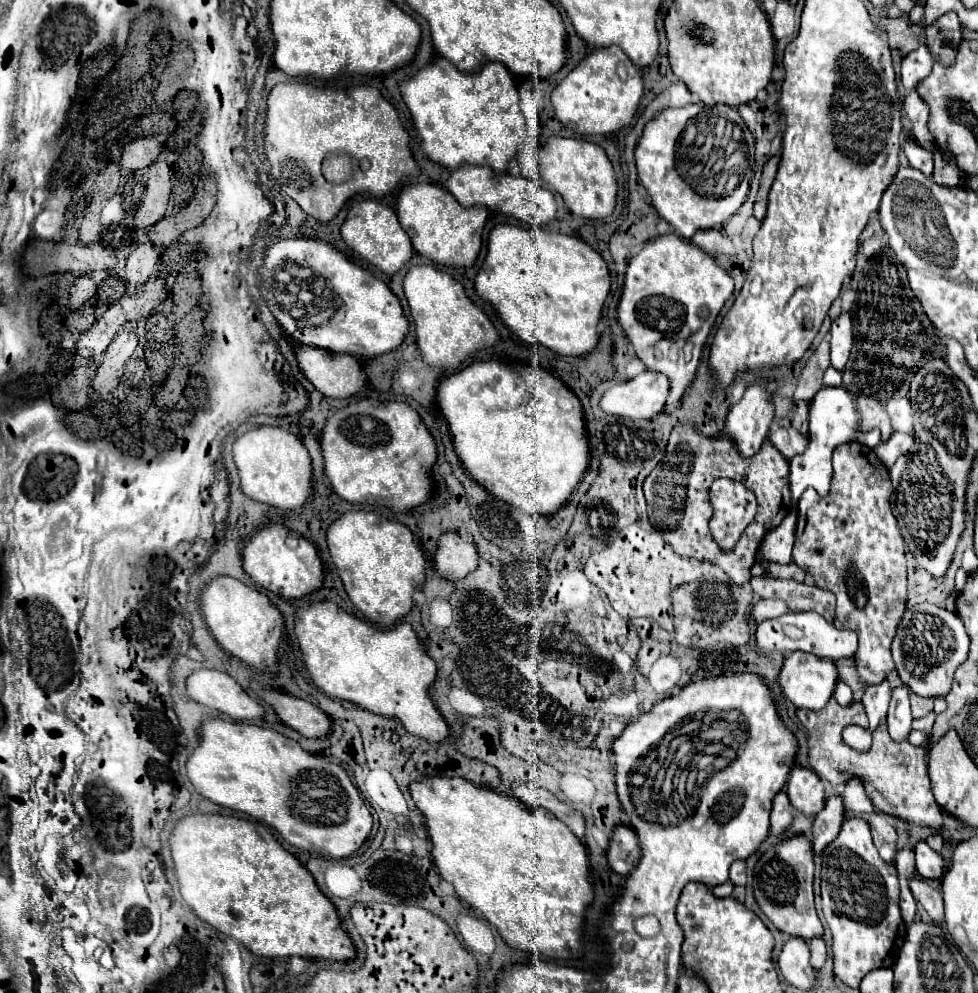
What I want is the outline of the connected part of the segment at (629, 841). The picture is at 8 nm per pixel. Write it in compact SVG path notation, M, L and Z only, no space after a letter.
M625 825L615 827L615 835L611 835L611 847L607 851L607 861L611 869L619 875L627 875L635 869L639 859L641 859L641 847L637 833Z

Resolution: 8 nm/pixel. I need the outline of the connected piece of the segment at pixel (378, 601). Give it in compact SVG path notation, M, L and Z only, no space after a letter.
M351 511L331 523L327 545L349 599L369 621L391 627L411 611L413 591L425 585L425 555L405 525L373 511Z

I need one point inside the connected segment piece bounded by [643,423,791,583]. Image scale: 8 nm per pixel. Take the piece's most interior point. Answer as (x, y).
(677, 491)

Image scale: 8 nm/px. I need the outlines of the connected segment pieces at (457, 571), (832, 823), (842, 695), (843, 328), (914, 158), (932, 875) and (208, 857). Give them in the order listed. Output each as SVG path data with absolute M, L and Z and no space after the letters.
M459 533L443 535L439 551L435 553L435 569L443 579L459 581L473 569L477 569L477 549L471 541Z
M829 797L823 811L815 815L813 821L813 849L815 853L821 853L841 831L841 825L845 821L845 805L843 797Z
M838 680L835 685L835 699L841 705L849 705L851 703L851 687L841 680Z
M841 313L837 319L833 319L829 335L831 335L831 365L837 371L843 371L843 367L845 367L845 363L849 359L851 343L853 343L851 315Z
M905 139L905 143L903 143L903 151L905 151L905 155L907 155L907 159L909 159L909 165L913 167L913 169L919 169L923 175L931 175L933 173L933 151L927 151L927 149L923 149L921 145L917 145L913 139Z
M923 841L915 845L915 861L917 861L917 871L925 879L941 879L947 871L943 857Z
M189 815L185 819L181 819L171 835L171 855L175 861L175 871L177 871L177 879L179 879L179 891L181 897L185 899L185 903L193 909L193 913L203 919L205 923L209 923L211 927L215 927L217 931L235 937L239 943L243 943L251 953L259 955L259 957L309 957L309 959L325 959L325 961L351 961L357 955L357 949L351 941L351 937L347 935L347 931L341 927L341 919L335 911L335 905L331 903L331 899L327 899L321 889L317 887L313 875L289 853L285 851L279 841L269 833L267 827L263 827L257 821L247 821L247 819L239 819L239 817L227 817L227 815Z

